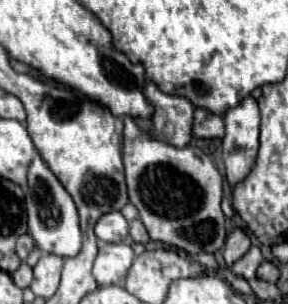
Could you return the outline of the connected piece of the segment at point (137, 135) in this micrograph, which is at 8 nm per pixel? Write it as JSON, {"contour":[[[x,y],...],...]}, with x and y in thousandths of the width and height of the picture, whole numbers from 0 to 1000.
{"contour":[[[431,388],[431,480],[424,480],[424,520],[438,553],[438,599],[444,599],[444,645],[451,671],[472,678],[486,724],[521,763],[521,783],[535,796],[563,796],[576,809],[618,809],[646,829],[750,829],[778,809],[785,789],[785,750],[778,750],[778,704],[764,684],[771,664],[771,579],[750,559],[729,513],[715,513],[701,493],[674,480],[611,487],[597,474],[556,467],[514,434],[500,434],[465,388]]]}

